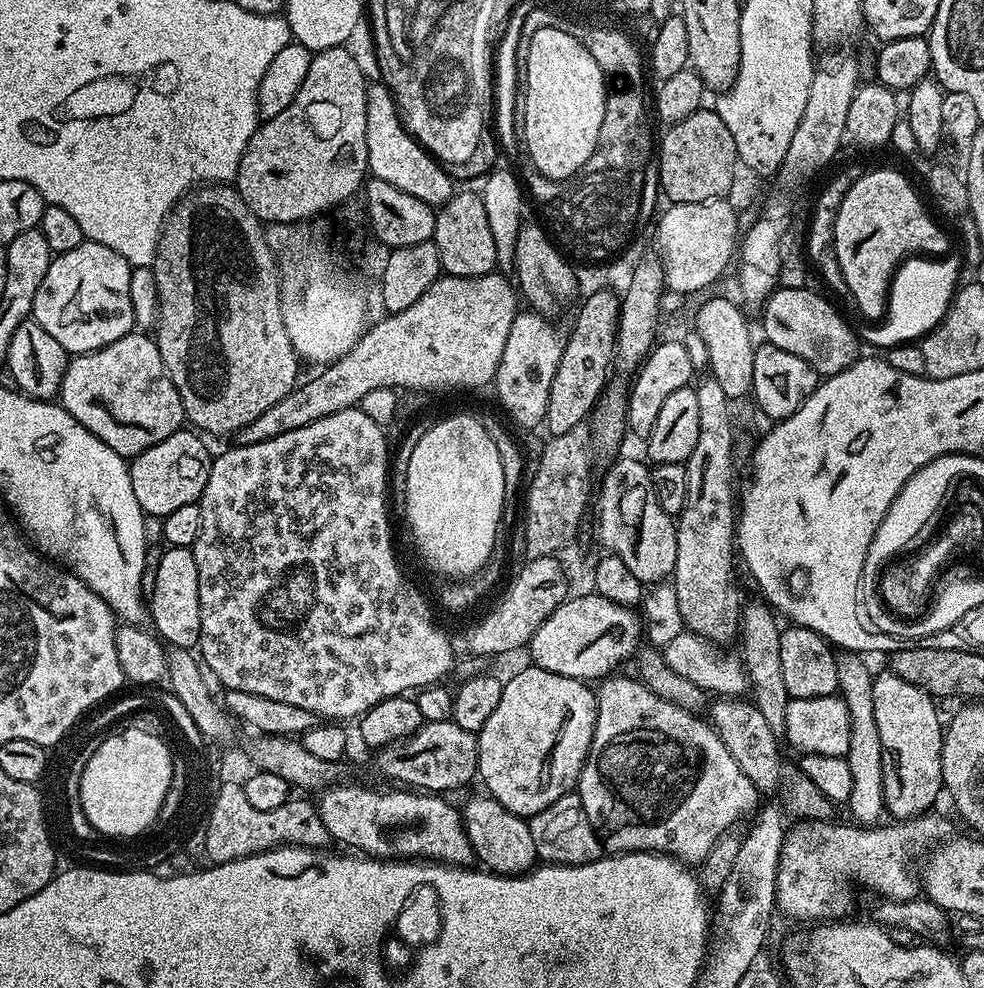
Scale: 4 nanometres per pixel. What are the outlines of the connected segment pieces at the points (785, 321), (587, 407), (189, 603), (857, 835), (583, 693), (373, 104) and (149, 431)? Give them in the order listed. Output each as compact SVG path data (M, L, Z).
M780 286L764 301L763 339L790 354L798 354L802 362L810 362L819 376L827 378L846 370L858 359L856 336L851 326L836 313L835 306L809 288Z
M600 288L592 292L584 301L581 299L580 313L572 324L572 333L568 340L563 341L560 349L560 361L558 370L554 370L554 382L550 382L550 402L546 406L544 424L549 428L553 437L566 434L574 426L585 423L591 417L596 406L596 401L603 395L606 385L609 383L608 371L611 373L614 368L614 353L616 350L616 327L620 325L620 302L621 297L616 296L608 288Z
M168 548L165 551L159 563L158 578L155 579L154 592L150 599L150 624L158 633L159 639L172 648L192 650L199 645L198 566L192 557L191 548Z
M925 814L922 816L914 816L910 820L902 820L899 822L888 822L885 828L881 826L857 826L855 823L848 824L832 824L828 820L810 820L807 822L796 822L796 824L787 829L784 833L784 851L780 853L780 865L778 866L778 878L776 879L776 907L782 913L793 916L796 920L816 920L812 922L832 922L837 918L844 918L848 911L852 908L852 888L865 888L868 892L877 892L880 900L914 900L918 896L918 880L912 877L912 848L924 848L927 844L931 846L939 845L941 842L947 841L953 835L952 824L944 816L932 816L933 814Z
M527 666L503 681L502 698L486 726L478 733L479 779L484 779L487 795L506 810L525 818L546 810L552 803L571 793L579 785L580 772L590 750L596 725L596 692L585 681L566 678L550 670Z
M369 83L367 92L366 148L369 151L369 173L377 180L390 182L390 186L398 186L398 190L406 190L406 194L418 198L418 202L433 206L445 204L454 191L454 181L448 175L447 167L404 127L395 95L386 83Z
M140 330L127 332L122 338L93 352L73 355L64 371L58 403L79 424L86 426L90 434L94 434L106 446L110 446L110 450L125 458L142 454L150 446L170 438L170 434L181 431L186 420L182 398L168 377L168 371L164 369L155 339Z

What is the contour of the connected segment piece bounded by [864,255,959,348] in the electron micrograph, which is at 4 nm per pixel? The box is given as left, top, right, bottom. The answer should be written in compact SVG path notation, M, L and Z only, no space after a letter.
M951 256L911 257L897 268L889 288L888 308L885 314L879 323L868 327L870 329L864 334L870 343L882 348L911 343L921 339L941 320L959 281L958 260Z

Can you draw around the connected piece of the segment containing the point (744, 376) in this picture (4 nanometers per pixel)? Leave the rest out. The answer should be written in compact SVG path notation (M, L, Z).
M727 295L711 299L702 310L699 310L694 329L702 338L702 342L706 342L707 371L722 386L725 398L729 402L736 402L743 396L747 397L752 391L754 382L756 344L754 339L752 340L752 332L748 329L747 320L740 313L741 305L737 304Z

